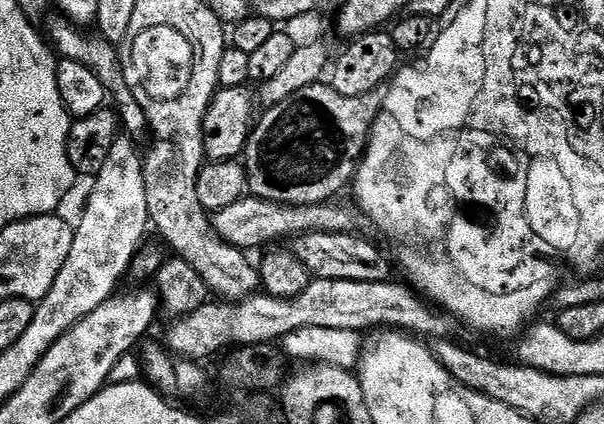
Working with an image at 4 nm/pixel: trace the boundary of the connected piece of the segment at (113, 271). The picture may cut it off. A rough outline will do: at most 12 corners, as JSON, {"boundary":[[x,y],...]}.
{"boundary":[[113,142],[55,278],[83,314],[149,229],[143,163]]}

